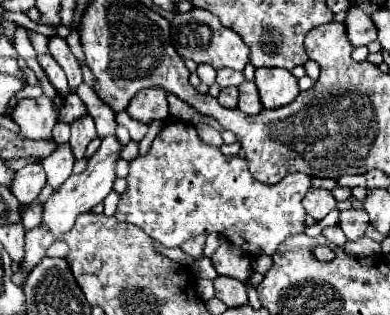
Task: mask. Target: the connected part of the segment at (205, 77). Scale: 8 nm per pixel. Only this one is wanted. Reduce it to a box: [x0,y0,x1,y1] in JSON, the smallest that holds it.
[196,65,216,85]

